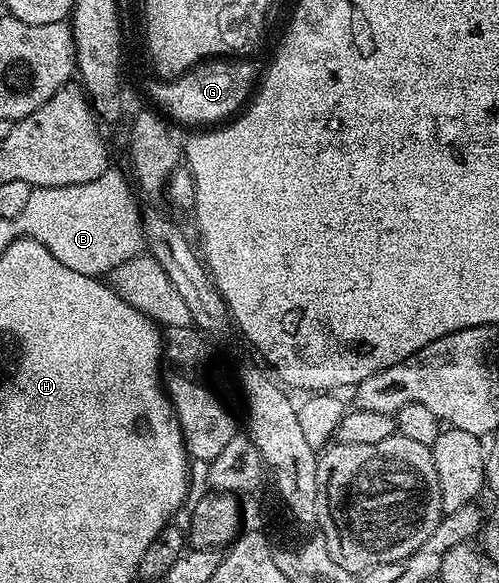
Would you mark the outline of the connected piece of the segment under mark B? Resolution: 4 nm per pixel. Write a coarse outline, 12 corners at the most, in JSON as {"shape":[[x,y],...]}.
{"shape":[[129,179],[36,188],[34,240],[108,276],[145,249]]}

